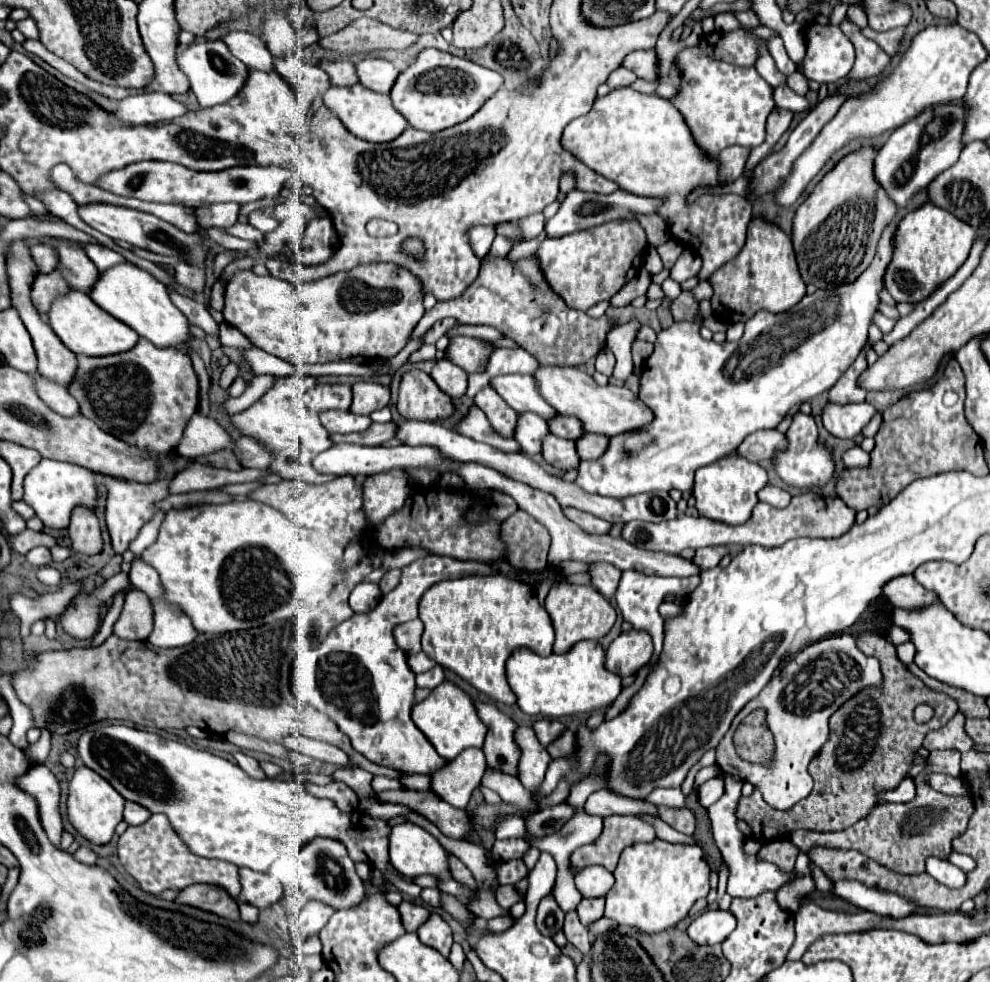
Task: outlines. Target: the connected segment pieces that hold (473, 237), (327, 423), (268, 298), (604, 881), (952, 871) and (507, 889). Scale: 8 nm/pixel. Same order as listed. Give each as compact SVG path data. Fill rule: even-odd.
M478 226L478 228L470 230L470 242L472 242L474 254L478 258L482 258L484 254L490 252L494 236L496 236L496 228L494 226Z
M326 410L320 414L322 426L334 434L350 434L350 432L364 432L370 428L372 420L368 416L356 416L352 412L340 412L340 410Z
M394 262L360 264L348 272L336 272L332 276L296 286L288 280L274 276L256 276L252 270L242 270L226 284L224 320L238 328L252 344L268 354L274 354L294 366L302 364L326 364L341 360L354 360L366 364L370 360L396 356L410 340L412 330L424 314L424 290L422 282L404 266Z
M586 866L576 874L576 888L582 896L604 896L612 884L614 876L604 866Z
M928 858L926 872L948 888L962 888L966 884L966 874L942 858Z
M513 885L499 886L496 890L496 902L506 910L512 908L514 902L520 902L520 900L524 900L524 896Z

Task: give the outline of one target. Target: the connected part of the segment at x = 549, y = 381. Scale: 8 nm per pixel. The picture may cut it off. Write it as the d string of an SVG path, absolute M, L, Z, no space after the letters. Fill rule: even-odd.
M540 366L540 370L534 374L538 378L538 384L542 386L542 396L550 406L558 410L558 414L564 416L576 416L582 420L586 432L594 434L604 434L608 438L640 430L648 426L654 420L652 410L628 388L624 386L598 386L592 376L588 376L584 370L578 368L550 368L550 366Z

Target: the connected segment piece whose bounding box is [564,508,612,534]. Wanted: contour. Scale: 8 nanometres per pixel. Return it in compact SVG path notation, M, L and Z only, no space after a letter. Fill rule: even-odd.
M564 508L564 514L572 522L576 522L584 532L590 532L590 534L610 534L612 524L592 516L588 512L582 512L582 510L576 510L576 508Z

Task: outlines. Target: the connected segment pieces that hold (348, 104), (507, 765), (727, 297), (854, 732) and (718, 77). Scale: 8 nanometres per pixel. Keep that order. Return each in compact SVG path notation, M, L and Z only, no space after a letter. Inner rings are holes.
M334 86L324 94L324 104L334 116L340 118L340 122L346 126L348 132L352 132L356 138L372 142L372 144L392 142L410 126L406 122L406 118L394 108L394 104L388 96L366 90L364 86L352 86L352 88Z
M476 702L478 716L486 724L488 734L482 746L488 768L498 770L510 776L518 776L518 760L520 760L520 746L514 740L516 724L502 712L496 710L492 704Z
M752 220L748 226L748 238L740 254L720 266L710 278L710 286L714 288L712 304L722 304L726 310L734 314L742 314L742 322L750 320L756 312L766 310L772 314L782 314L796 306L804 294L806 284L800 278L794 250L790 246L790 238L774 224L764 220Z
M866 632L858 636L858 648L864 650L864 654L870 654L874 658L880 660L882 664L882 674L886 676L886 690L862 690L862 694L858 694L858 698L850 698L850 702L842 704L840 710L836 710L830 718L830 740L826 742L826 746L822 746L822 750L818 752L818 758L814 758L814 762L810 762L810 776L814 778L814 788L812 792L798 804L794 804L790 810L774 810L758 790L754 790L748 798L740 800L736 806L736 816L738 820L744 822L758 822L760 830L754 834L760 842L770 842L770 840L778 840L778 838L788 838L794 830L798 828L808 828L808 830L816 830L816 832L838 832L838 830L846 830L848 826L856 824L858 820L866 818L872 808L876 804L880 804L880 794L894 790L912 770L914 766L914 758L918 754L918 750L922 748L922 740L926 736L928 730L936 730L942 728L958 710L956 700L952 700L950 696L942 694L942 692L934 692L930 690L920 678L916 678L900 660L896 654L896 648L890 640ZM918 704L928 704L934 708L934 718L926 724L916 724L914 722L914 708Z
M698 48L680 52L678 60L684 70L684 88L676 96L674 106L686 118L696 142L712 156L732 144L760 146L766 136L766 118L774 110L774 90L756 68L710 60Z

